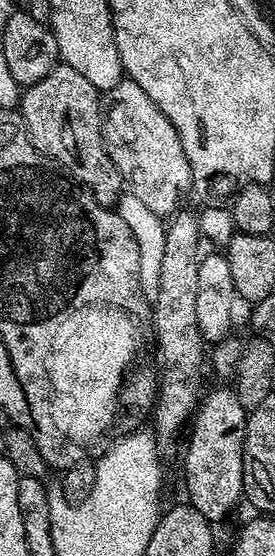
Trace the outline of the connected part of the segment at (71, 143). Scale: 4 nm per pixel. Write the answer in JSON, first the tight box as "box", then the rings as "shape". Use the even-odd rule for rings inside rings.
{"box":[19,62,123,205],"shape":[[[64,62],[58,63],[47,78],[24,89],[19,111],[31,142],[43,155],[76,177],[99,203],[116,205],[123,195],[123,181],[107,154],[101,133],[103,100],[79,70]]]}

